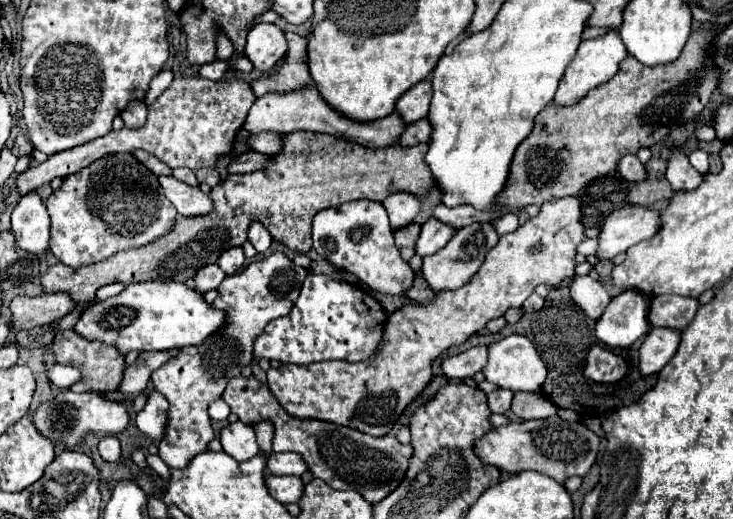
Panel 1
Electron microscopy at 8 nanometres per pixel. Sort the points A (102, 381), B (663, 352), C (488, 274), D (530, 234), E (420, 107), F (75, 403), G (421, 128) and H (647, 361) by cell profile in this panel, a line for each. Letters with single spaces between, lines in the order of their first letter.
A
B H
C D
E
F
G

